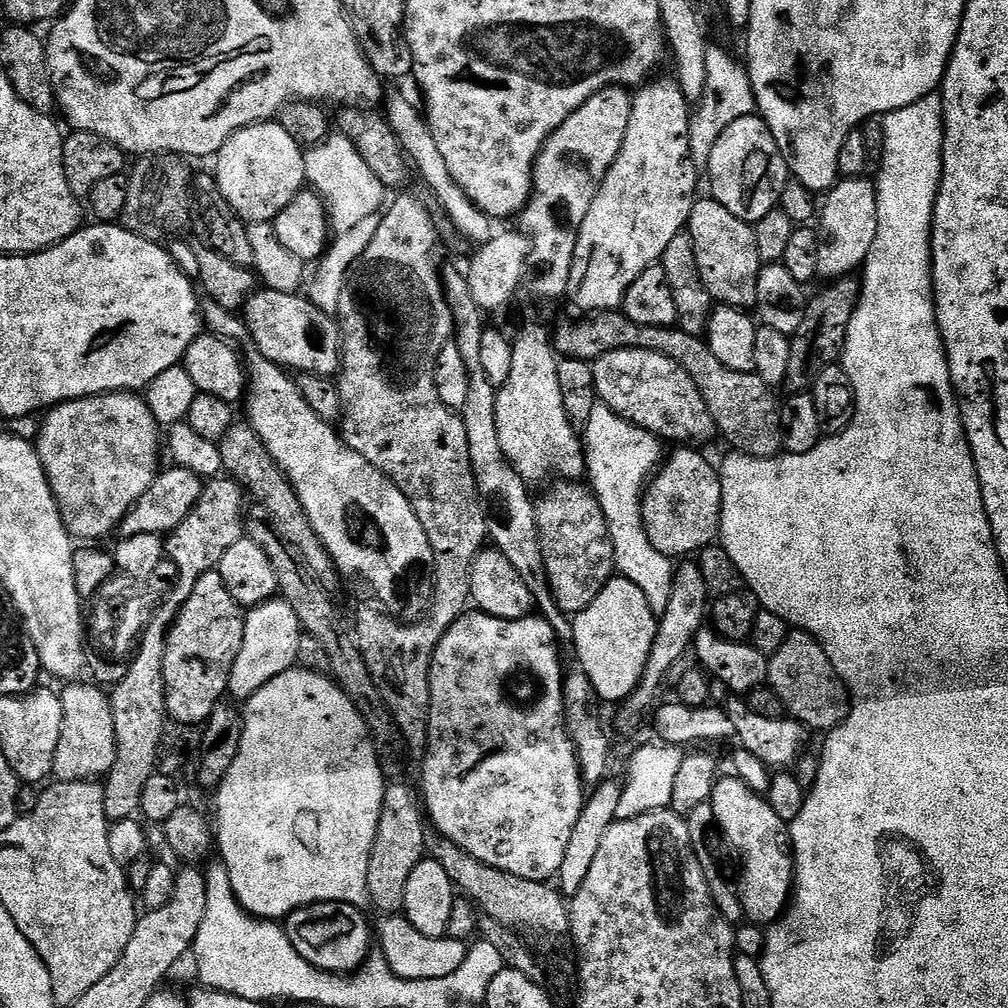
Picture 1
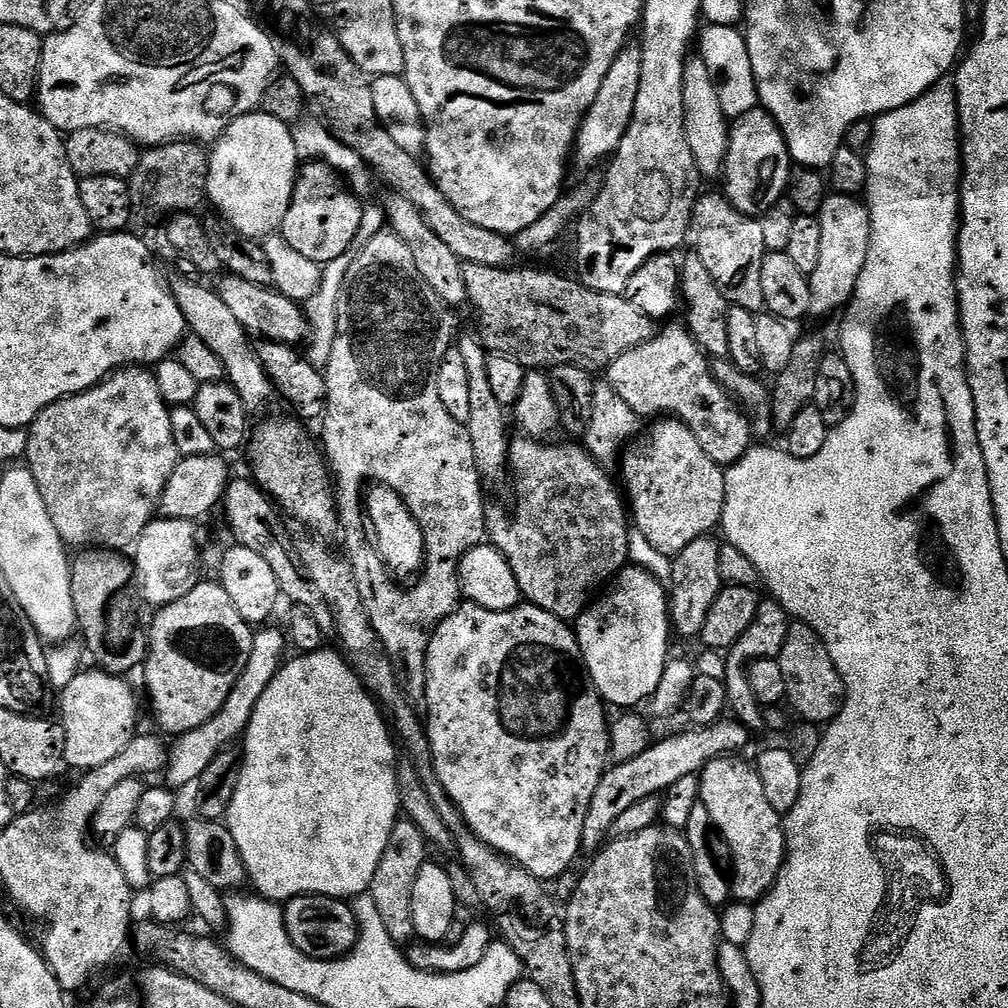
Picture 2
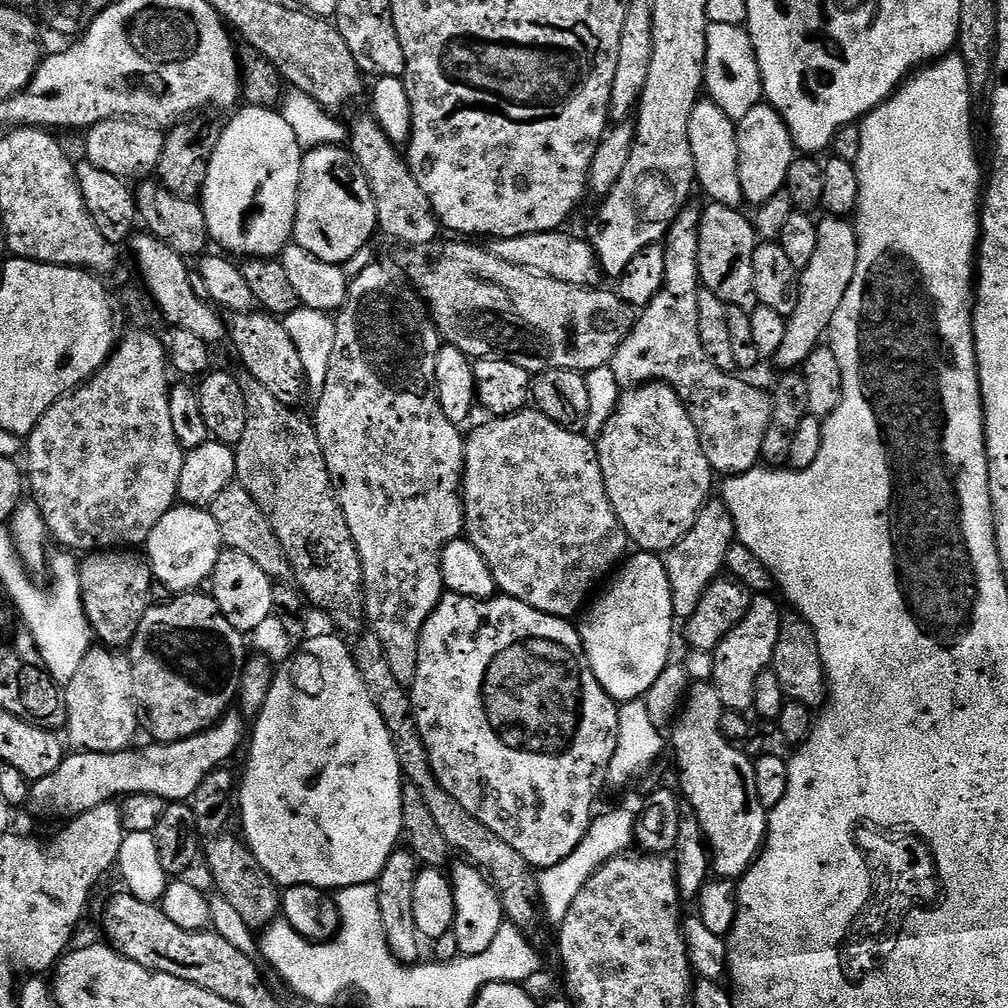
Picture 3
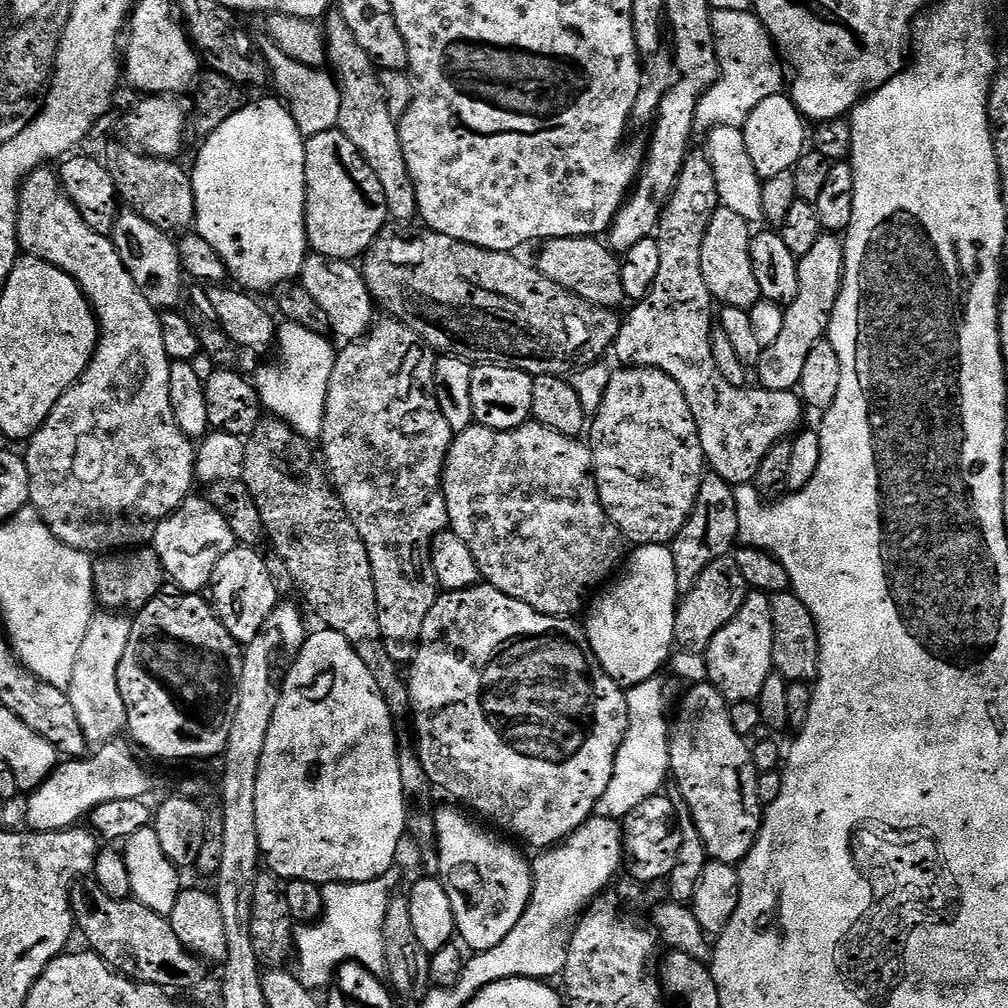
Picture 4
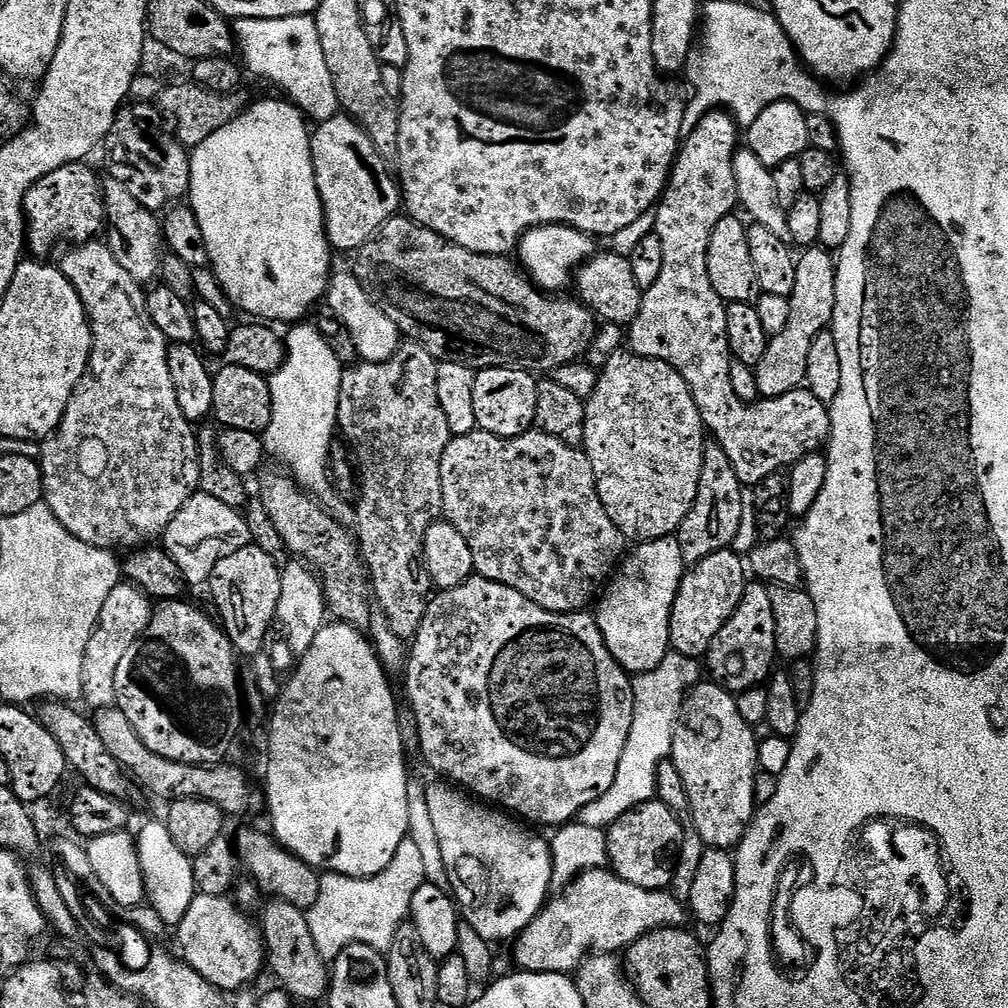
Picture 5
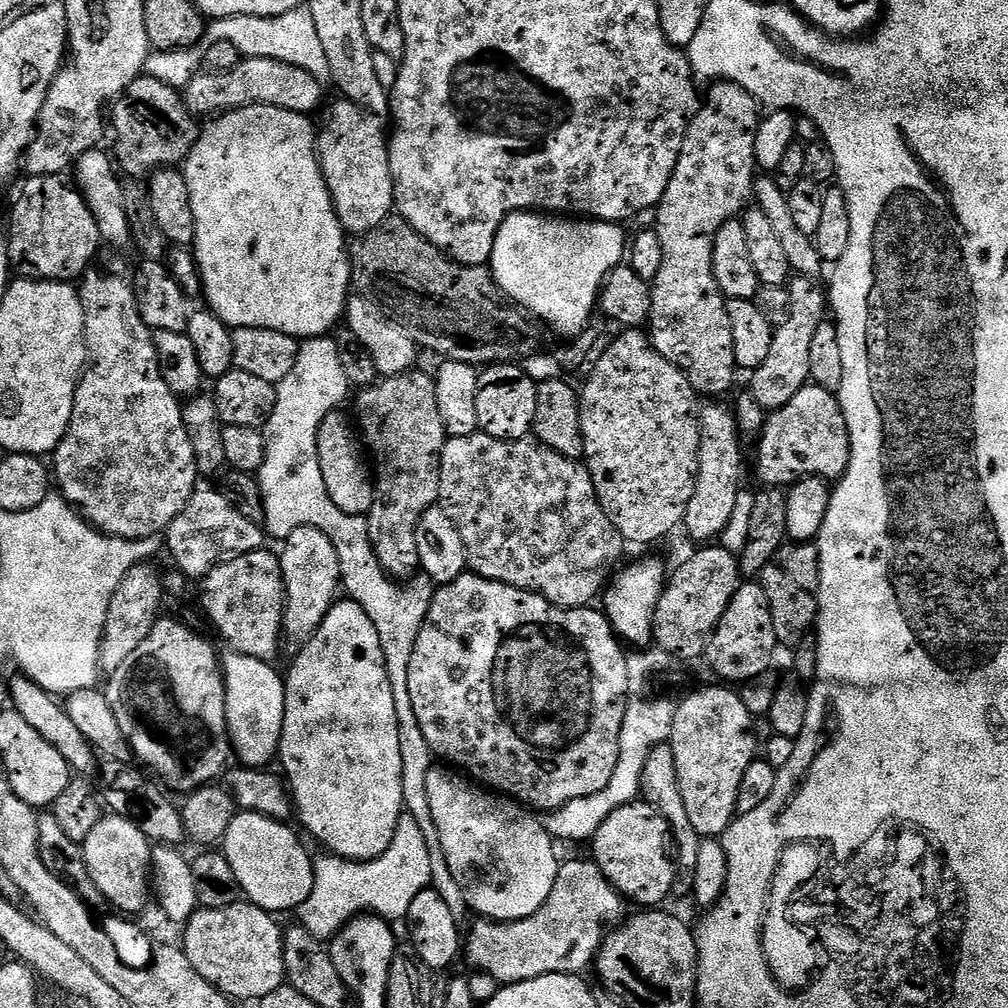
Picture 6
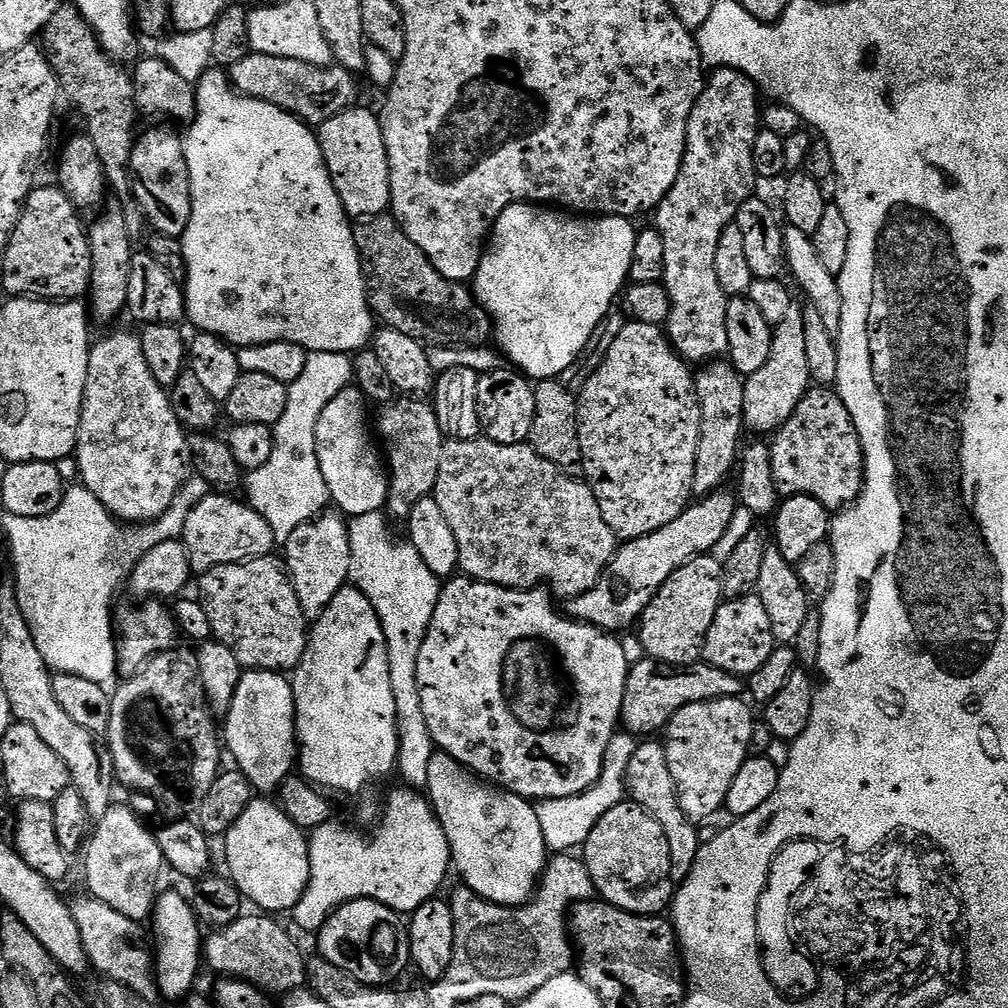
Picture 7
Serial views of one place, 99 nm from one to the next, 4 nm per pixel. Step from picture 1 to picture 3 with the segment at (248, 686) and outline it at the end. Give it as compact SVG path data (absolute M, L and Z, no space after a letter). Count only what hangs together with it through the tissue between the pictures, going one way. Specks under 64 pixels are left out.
M230 710L219 723L208 728L205 732L192 735L188 739L179 740L176 743L165 744L163 742L152 742L143 752L138 748L124 749L118 752L72 752L65 755L62 763L52 774L35 781L29 789L27 809L38 818L62 818L68 820L80 816L86 810L94 806L107 804L110 801L133 796L136 793L154 794L162 797L165 802L181 803L189 801L202 784L209 773L225 765L241 746L245 743L248 727L243 713L238 710Z

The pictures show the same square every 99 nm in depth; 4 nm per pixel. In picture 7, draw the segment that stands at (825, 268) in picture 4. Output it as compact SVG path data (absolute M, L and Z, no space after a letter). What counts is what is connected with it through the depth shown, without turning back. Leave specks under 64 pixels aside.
M793 302L786 318L774 326L770 358L766 366L744 381L744 423L756 434L775 433L798 410L798 402L808 392L812 379L806 362L806 322L804 308Z

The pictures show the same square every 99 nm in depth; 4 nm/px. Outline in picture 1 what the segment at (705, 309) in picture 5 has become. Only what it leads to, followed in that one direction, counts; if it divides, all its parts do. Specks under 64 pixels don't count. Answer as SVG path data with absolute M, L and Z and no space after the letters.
M610 350L592 364L594 386L599 403L610 406L614 414L655 434L661 441L696 442L714 432L714 421L694 378L674 358L654 350Z

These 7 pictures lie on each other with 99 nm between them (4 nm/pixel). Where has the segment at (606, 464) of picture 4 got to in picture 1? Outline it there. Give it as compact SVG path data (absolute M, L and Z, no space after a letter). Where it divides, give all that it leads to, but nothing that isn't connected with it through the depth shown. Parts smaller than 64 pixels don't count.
M680 446L676 453L672 457L665 459L661 463L658 471L653 475L644 494L644 505L642 506L642 516L644 518L644 525L646 526L646 534L650 538L650 542L654 542L654 550L658 550L662 555L669 558L688 558L691 554L698 554L703 548L707 548L709 544L717 543L720 535L720 511L722 510L722 482L720 481L720 473L715 463L711 464L706 457L700 452L695 452L695 447L692 446Z

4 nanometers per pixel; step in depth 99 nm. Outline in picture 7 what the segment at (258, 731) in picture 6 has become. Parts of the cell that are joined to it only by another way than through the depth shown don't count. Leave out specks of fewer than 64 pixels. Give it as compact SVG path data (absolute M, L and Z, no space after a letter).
M247 669L235 688L234 702L222 730L224 744L237 769L251 781L257 793L275 793L296 768L299 745L296 743L296 702L291 681L278 672Z

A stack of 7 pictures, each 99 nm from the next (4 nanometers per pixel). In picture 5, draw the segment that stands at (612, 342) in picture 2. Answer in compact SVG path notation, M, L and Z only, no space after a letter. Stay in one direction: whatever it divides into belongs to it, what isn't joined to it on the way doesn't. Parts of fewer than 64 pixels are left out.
M404 214L394 215L387 220L362 247L356 249L354 259L356 261L350 264L350 270L358 278L358 282L362 282L362 290L366 290L366 294L370 294L370 298L383 310L386 318L390 318L390 322L398 325L401 333L409 341L421 344L438 362L446 360L458 362L473 370L482 368L521 368L523 372L550 374L558 366L577 363L583 357L580 355L591 346L592 339L596 336L598 317L591 308L580 303L579 299L572 298L572 300L567 300L564 294L545 294L532 283L531 279L515 263L513 263L514 265L511 264L511 259L508 256L474 254L438 234L434 234L434 230L423 228L421 224L416 223L415 220Z

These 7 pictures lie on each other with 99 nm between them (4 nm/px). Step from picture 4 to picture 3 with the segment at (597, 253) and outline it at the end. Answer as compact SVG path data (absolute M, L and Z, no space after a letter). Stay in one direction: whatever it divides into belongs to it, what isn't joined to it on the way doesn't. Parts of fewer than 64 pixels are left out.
M563 231L535 232L518 238L492 240L490 250L502 262L510 262L510 266L522 266L539 276L549 276L558 282L570 282L570 286L595 288L601 283L602 269L596 251L587 239L579 240L576 236L563 236Z

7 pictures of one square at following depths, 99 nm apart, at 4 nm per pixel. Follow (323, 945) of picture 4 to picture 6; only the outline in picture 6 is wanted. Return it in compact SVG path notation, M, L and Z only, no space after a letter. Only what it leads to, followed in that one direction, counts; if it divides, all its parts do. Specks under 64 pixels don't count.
M411 818L401 819L396 827L394 838L390 846L378 858L373 860L344 860L340 856L324 854L324 857L315 861L313 876L316 879L313 890L306 902L302 902L298 909L299 927L304 928L313 941L331 941L332 937L342 928L355 920L361 914L371 914L373 917L383 917L389 922L403 921L410 910L410 902L422 894L424 888L432 882L432 855L426 844L418 822Z

